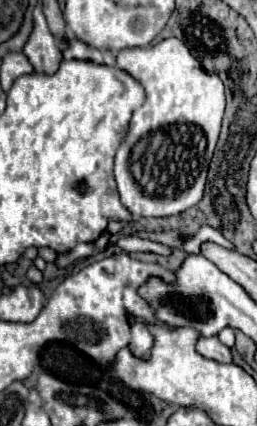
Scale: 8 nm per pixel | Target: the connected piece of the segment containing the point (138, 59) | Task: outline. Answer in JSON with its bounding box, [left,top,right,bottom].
[114,38,224,218]

